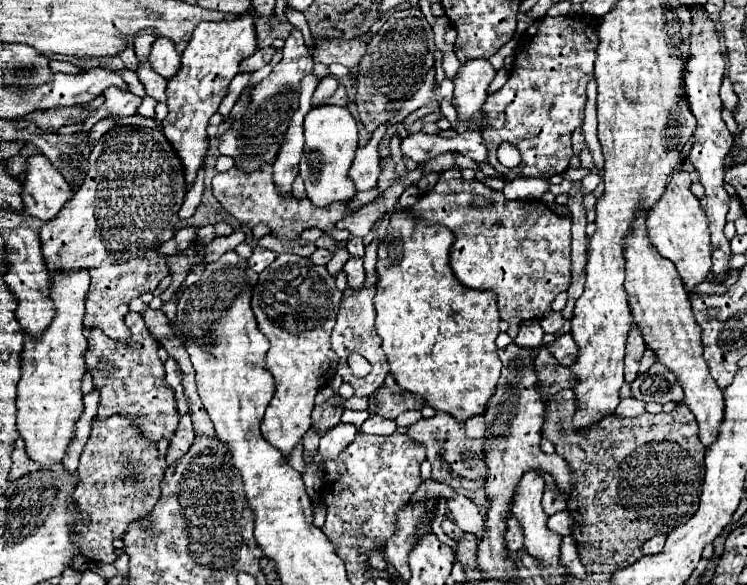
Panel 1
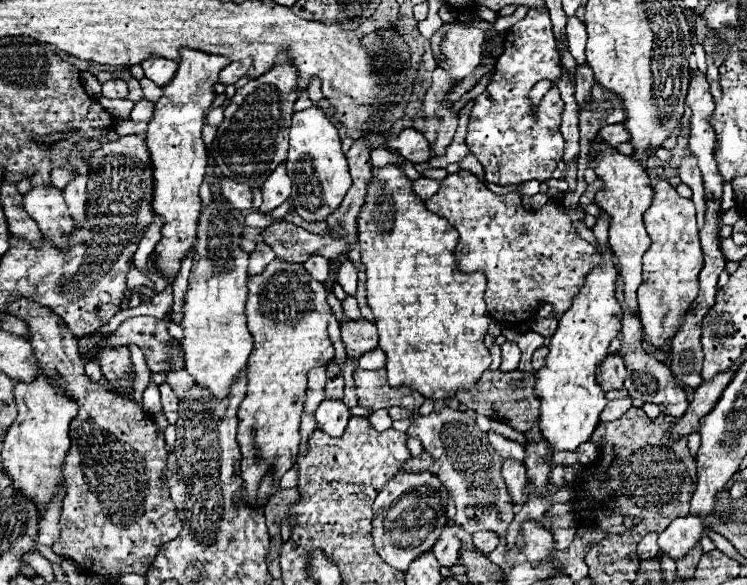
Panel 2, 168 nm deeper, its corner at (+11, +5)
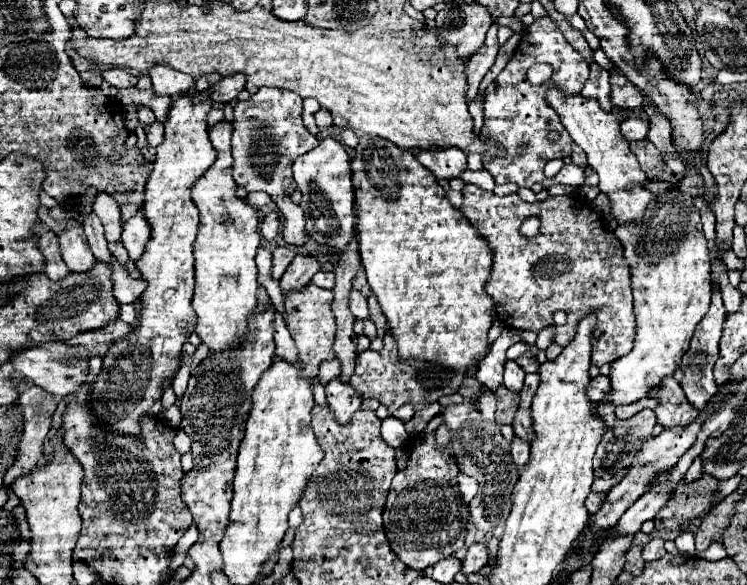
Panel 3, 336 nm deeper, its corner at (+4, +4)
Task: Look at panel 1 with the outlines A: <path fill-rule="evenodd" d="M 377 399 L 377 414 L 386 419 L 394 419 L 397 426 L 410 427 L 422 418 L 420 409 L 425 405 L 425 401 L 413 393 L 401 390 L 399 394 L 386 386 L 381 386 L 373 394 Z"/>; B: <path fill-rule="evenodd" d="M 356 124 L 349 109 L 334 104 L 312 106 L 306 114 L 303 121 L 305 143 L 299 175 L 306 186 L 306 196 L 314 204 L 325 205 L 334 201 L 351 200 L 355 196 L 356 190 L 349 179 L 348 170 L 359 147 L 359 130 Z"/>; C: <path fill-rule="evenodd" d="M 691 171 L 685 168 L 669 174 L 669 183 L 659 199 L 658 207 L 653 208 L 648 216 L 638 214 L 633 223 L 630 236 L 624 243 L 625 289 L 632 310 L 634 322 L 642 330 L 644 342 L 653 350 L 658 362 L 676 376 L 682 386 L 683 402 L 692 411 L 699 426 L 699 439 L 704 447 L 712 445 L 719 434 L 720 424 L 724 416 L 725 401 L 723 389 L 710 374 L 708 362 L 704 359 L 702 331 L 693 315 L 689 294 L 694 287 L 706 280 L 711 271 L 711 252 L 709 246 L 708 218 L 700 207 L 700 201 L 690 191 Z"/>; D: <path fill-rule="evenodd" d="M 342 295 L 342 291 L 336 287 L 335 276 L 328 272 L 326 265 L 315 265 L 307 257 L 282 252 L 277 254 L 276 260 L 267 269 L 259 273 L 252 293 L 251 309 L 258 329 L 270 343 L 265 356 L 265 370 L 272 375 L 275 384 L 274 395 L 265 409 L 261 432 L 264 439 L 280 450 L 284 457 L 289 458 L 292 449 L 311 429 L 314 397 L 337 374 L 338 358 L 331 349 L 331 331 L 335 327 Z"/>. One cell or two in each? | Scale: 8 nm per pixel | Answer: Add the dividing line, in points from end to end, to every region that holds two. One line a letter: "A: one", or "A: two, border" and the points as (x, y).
A: two, border (419, 410), (404, 410), (395, 420)
B: one
C: two, border (646, 217), (644, 223), (648, 241), (661, 256), (673, 264), (689, 293)
D: one

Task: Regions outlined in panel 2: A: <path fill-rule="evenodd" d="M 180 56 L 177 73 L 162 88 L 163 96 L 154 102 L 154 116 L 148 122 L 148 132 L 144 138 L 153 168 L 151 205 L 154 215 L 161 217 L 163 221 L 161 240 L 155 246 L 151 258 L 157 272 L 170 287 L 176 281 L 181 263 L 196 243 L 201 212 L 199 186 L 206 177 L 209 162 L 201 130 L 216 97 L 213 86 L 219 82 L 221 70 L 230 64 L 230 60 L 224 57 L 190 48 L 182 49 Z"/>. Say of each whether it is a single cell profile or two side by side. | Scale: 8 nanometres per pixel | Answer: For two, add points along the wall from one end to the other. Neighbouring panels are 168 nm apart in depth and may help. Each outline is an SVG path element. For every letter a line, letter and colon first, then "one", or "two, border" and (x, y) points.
A: one

